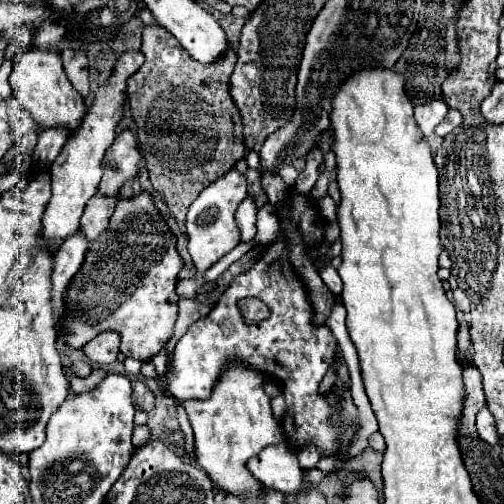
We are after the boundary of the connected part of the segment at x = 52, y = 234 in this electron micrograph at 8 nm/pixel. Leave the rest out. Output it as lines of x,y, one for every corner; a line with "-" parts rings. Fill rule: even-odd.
125,51
119,55
119,59
113,65
111,75
107,77
105,83
101,83
95,91
95,101
89,107
87,115
83,117
83,127
75,131
63,145
59,157
51,163
51,185
53,185
53,195
51,201
45,209
43,215
43,237
49,243
49,249
55,251
59,243
79,227
81,213
85,209
85,203
97,193
99,181
103,177
101,165
103,165
103,155
111,147
115,139
115,129
123,119
123,105
125,105
125,91
127,91
127,79
143,65
143,53
141,51

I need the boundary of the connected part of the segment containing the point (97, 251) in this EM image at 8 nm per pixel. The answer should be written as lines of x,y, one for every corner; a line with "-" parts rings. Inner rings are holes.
141,191
135,197
117,201
117,207
109,219
107,233
99,235
99,239
95,239
95,243
87,249
79,275
75,275
75,279
71,279
71,287
67,287
67,321
63,319
65,343
71,349
77,349
99,333
115,331
121,335
119,349
125,357
149,361
173,335
179,301
175,285
181,269
183,259
177,253
177,237
155,207
151,193
-
111,303
121,303
115,313
111,313

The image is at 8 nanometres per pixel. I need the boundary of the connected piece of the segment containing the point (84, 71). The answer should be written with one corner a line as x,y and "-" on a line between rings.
65,49
61,57
63,57
63,67
73,87
83,98
87,97
90,93
87,53
81,50

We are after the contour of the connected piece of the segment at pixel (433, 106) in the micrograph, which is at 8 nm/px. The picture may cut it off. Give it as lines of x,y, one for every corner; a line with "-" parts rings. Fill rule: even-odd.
433,99
425,105
415,107
415,121
425,137
429,137
433,133
433,129
437,127
437,123
441,123
445,119
447,109
449,107
441,99

